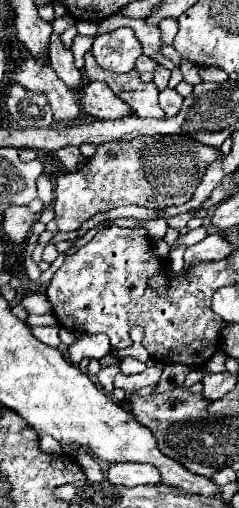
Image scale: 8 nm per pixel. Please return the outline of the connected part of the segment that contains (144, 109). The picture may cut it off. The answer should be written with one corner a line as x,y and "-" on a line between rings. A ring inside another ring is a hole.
88,50
84,54
84,74
88,80
100,80
104,82
118,98
122,98
140,118
154,116
154,118
164,118
166,114
158,106
158,88
152,82
142,82
140,74
136,70
128,74
116,74
100,68
96,64
96,58

